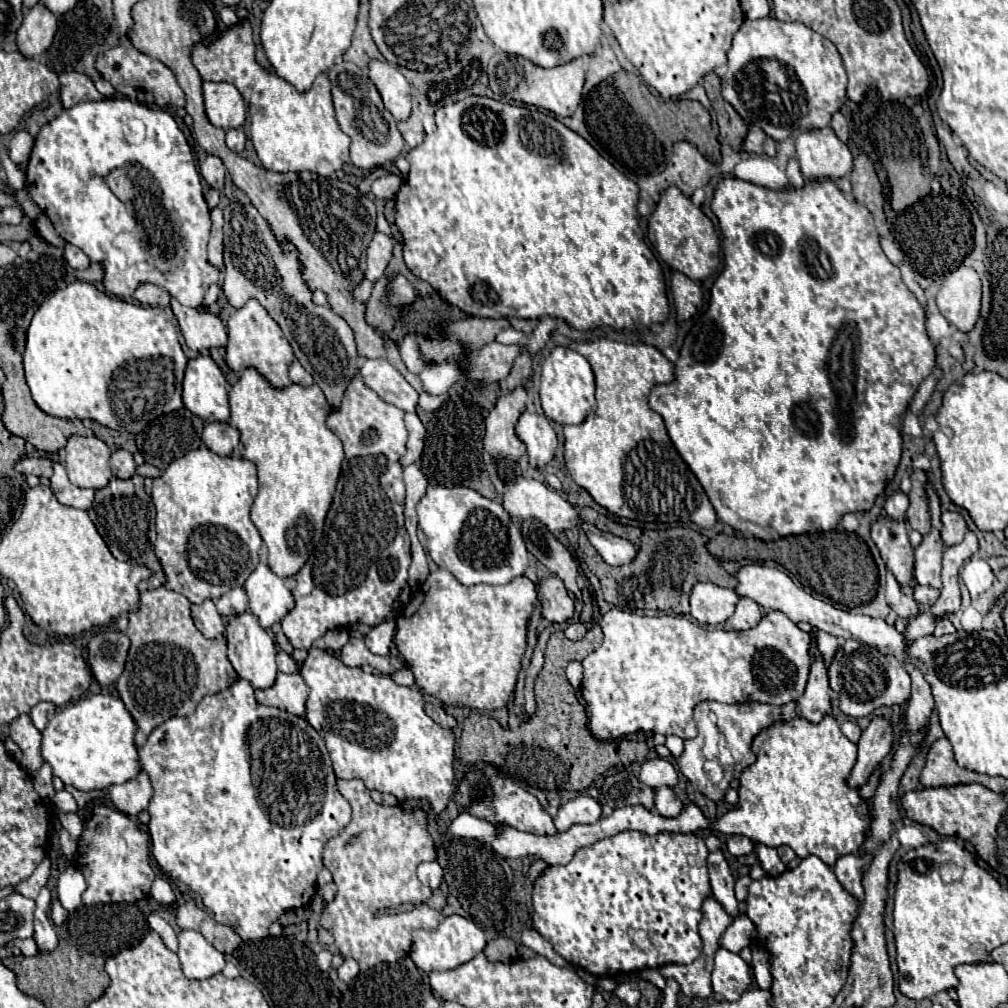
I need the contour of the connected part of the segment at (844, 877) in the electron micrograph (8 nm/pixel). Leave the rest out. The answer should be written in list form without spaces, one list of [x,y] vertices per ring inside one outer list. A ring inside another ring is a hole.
[[[844,855],[834,865],[834,875],[842,887],[862,901],[862,885],[858,881],[858,873],[862,873],[862,861],[858,861],[858,855]]]

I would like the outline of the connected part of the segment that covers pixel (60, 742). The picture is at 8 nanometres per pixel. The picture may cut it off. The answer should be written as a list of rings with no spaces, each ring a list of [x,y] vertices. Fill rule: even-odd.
[[[92,695],[76,703],[68,703],[48,721],[46,729],[42,731],[40,753],[42,753],[44,763],[52,767],[52,775],[60,777],[64,785],[72,785],[78,791],[106,789],[110,785],[126,783],[128,779],[136,777],[136,773],[140,771],[138,749],[134,745],[134,733],[136,733],[136,725],[120,699],[114,699],[112,695]]]

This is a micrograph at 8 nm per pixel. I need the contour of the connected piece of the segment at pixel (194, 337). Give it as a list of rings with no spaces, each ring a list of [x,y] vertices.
[[[172,299],[172,311],[180,323],[180,331],[186,339],[186,345],[192,351],[226,345],[228,341],[226,327],[216,315],[184,307],[176,299]]]

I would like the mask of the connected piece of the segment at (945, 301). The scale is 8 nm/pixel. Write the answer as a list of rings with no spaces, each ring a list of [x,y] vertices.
[[[958,267],[946,275],[936,303],[944,319],[958,331],[972,331],[980,317],[982,283],[974,269]]]

